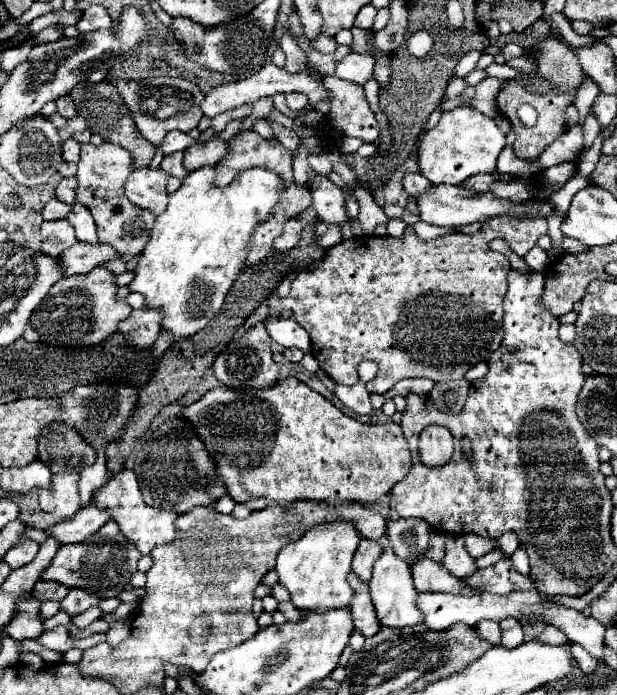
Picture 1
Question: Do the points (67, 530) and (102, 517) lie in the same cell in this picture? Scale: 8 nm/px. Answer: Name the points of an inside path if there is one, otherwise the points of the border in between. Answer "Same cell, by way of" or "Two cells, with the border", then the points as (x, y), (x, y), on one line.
Same cell, by way of (82, 520)

